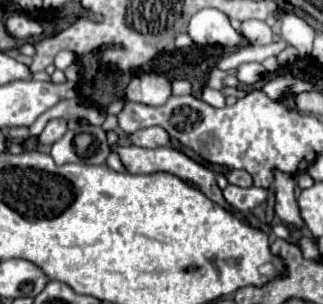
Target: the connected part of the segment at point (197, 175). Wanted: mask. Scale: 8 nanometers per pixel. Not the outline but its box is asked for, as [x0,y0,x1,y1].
[115,145,245,219]

